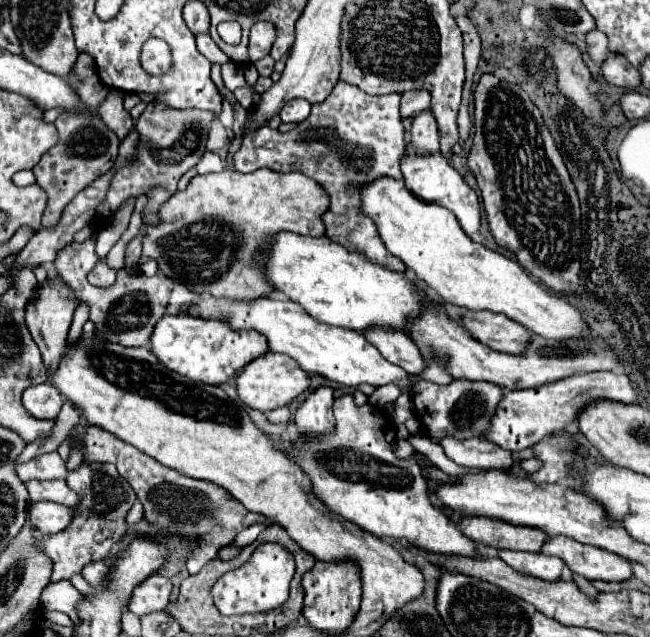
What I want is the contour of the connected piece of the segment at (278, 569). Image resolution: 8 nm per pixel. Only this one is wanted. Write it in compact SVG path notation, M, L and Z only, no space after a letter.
M264 543L252 553L250 561L244 567L240 567L238 571L228 571L214 583L212 599L222 615L270 611L280 607L288 599L292 577L294 577L292 553L286 547L280 547L280 543Z

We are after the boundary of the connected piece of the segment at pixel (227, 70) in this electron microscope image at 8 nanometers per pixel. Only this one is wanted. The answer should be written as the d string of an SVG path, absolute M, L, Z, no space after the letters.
M224 63L222 65L222 81L228 91L234 91L236 87L246 87L246 79L242 73L242 67L236 63Z

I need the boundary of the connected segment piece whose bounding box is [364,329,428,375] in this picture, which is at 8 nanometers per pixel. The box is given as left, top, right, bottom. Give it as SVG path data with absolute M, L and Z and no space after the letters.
M370 329L364 333L364 337L372 345L376 345L376 349L384 355L384 359L402 367L404 371L408 371L408 375L420 375L428 367L420 349L416 347L416 343L400 331Z

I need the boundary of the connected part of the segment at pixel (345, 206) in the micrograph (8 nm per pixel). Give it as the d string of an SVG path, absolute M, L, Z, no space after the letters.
M338 81L322 103L312 105L308 119L288 133L262 125L256 133L246 135L242 147L234 153L234 169L240 173L252 173L268 167L280 173L300 171L316 179L330 195L330 211L322 215L326 237L350 251L364 253L374 263L382 263L392 271L406 271L404 263L386 251L372 219L360 213L358 191L350 191L350 187L364 187L378 177L402 179L400 159L406 155L406 141L398 109L398 93L372 97L354 85Z

